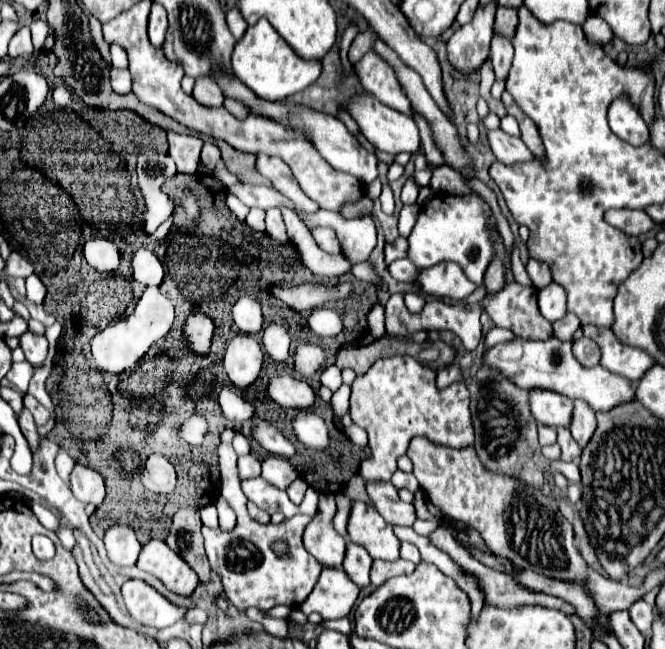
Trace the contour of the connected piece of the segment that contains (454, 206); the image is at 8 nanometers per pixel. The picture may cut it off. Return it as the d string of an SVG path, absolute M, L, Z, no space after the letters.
M439 194L421 208L417 224L409 236L407 258L419 268L429 268L443 260L457 262L467 278L481 286L485 268L489 266L489 260L493 256L493 248L485 232L487 220L491 220L491 208L481 196Z

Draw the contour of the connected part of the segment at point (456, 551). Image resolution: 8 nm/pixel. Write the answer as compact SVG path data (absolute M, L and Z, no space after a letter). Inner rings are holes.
M439 526L439 528L433 530L427 538L429 538L429 542L431 542L433 546L437 546L437 548L443 550L445 554L449 554L451 560L453 560L465 574L469 574L469 576L473 576L473 578L477 580L479 590L481 590L483 596L485 596L485 604L495 604L497 608L499 608L499 606L507 606L507 608L513 608L513 606L515 606L515 608L517 608L517 606L545 606L545 608L561 610L561 612L565 612L565 614L575 614L575 608L573 608L571 604L563 602L561 598L553 598L553 596L539 594L539 592L529 592L529 590L525 590L523 586L519 586L511 576L505 576L503 572L497 572L497 570L481 564L475 556L471 556L471 552L467 552L467 548L463 548L463 546L451 536L451 532L449 532L447 528Z

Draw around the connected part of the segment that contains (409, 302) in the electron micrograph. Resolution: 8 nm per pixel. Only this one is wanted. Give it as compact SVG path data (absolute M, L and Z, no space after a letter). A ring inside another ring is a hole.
M415 292L405 294L405 306L411 314L419 314L426 303L425 297Z

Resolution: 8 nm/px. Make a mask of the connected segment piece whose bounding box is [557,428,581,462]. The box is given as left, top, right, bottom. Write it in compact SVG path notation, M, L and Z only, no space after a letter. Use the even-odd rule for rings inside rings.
M557 428L557 430L561 430L561 458L565 462L571 462L573 458L579 458L581 456L581 450L575 444L575 440L571 438L569 428Z

